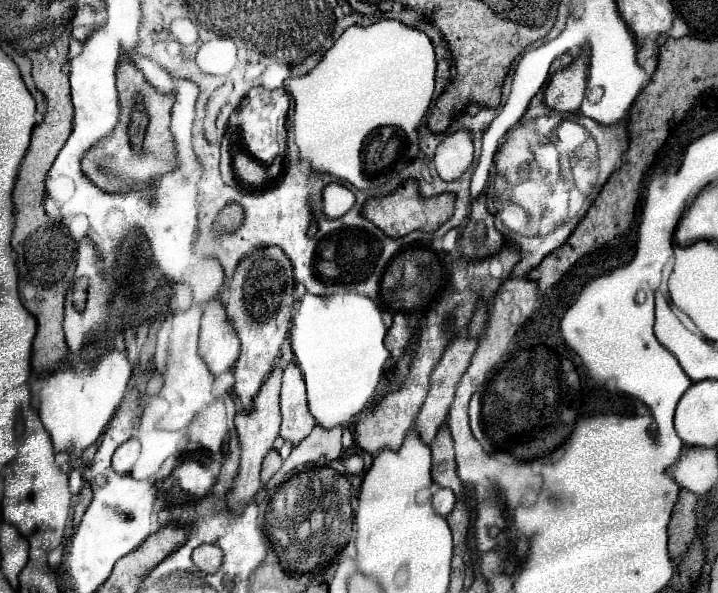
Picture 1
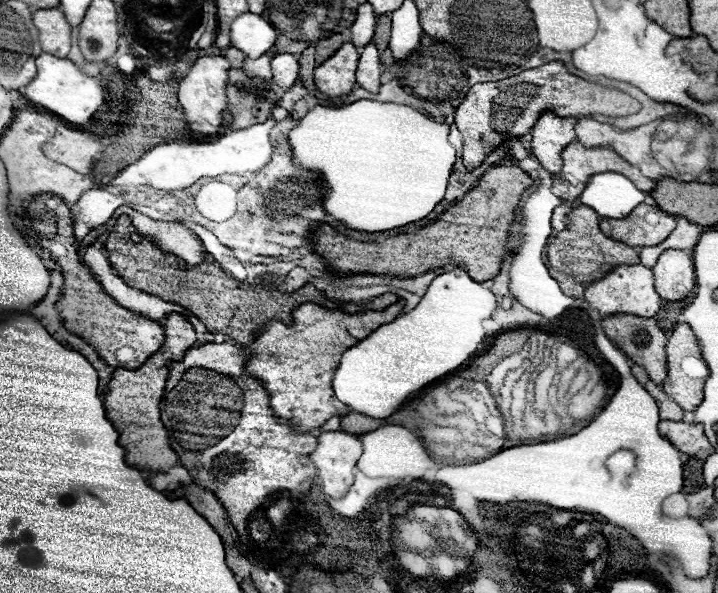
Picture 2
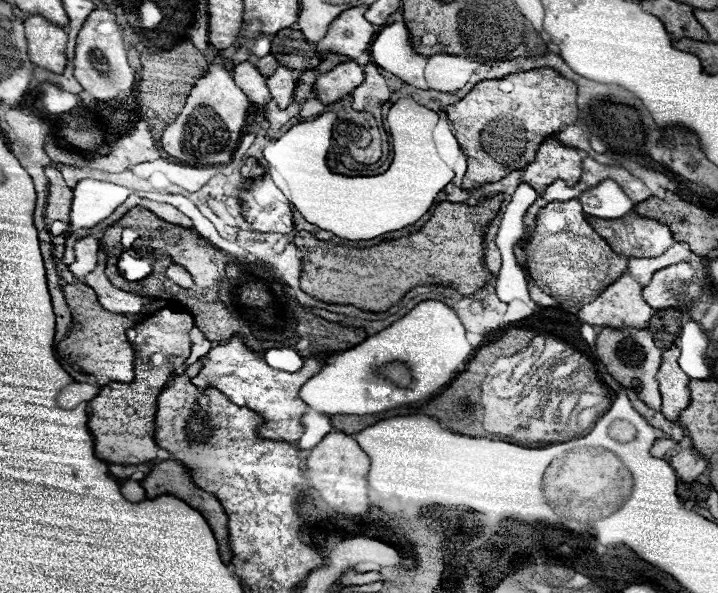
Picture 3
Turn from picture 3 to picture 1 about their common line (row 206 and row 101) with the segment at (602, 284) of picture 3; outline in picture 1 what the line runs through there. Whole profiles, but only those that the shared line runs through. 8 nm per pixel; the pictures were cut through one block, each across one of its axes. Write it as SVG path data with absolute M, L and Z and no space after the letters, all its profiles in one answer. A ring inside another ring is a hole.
M582 50L568 68L558 70L544 90L544 104L558 112L580 110L588 78L588 50Z

